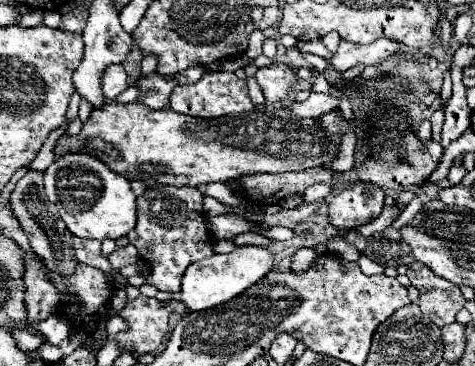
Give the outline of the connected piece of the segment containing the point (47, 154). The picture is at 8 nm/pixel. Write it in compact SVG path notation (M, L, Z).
M60 129L60 131L52 131L52 135L48 137L48 143L44 143L44 147L40 149L40 155L34 163L30 163L30 169L36 169L36 171L46 171L52 163L54 163L54 143L56 139L64 133L66 129Z

